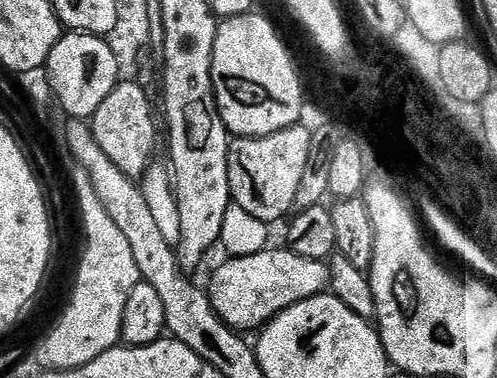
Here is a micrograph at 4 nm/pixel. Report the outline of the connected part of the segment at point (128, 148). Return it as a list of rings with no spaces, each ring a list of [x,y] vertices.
[[[118,82],[115,89],[111,89],[111,93],[107,93],[103,105],[99,105],[99,109],[95,109],[91,126],[93,128],[93,136],[95,141],[99,141],[99,149],[103,149],[103,153],[107,153],[107,157],[111,157],[111,162],[115,164],[115,169],[119,169],[126,175],[128,179],[134,181],[140,180],[150,167],[154,166],[155,159],[153,154],[157,151],[157,123],[159,127],[159,119],[153,116],[153,103],[149,100],[149,95],[140,87],[140,82]]]

